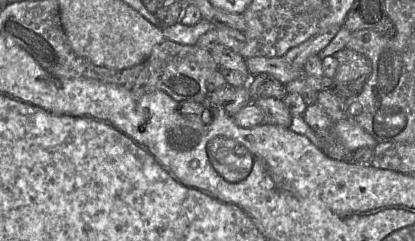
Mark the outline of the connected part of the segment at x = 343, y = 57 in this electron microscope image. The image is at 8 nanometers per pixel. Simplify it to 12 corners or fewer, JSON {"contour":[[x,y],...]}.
{"contour":[[343,48],[332,89],[344,100],[362,90],[372,70],[361,53]]}

